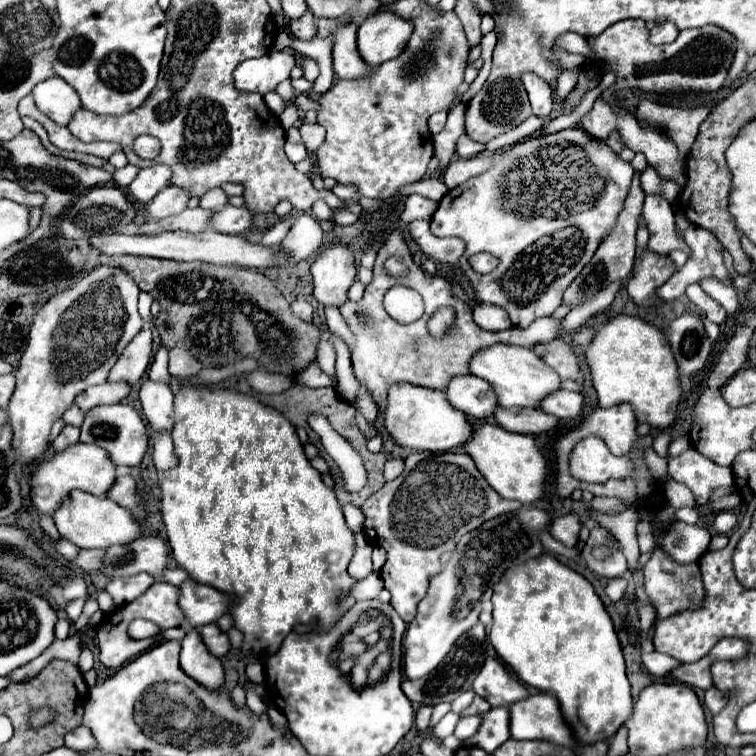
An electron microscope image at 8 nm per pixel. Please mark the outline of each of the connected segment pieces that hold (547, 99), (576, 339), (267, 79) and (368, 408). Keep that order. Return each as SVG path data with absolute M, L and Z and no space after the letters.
M525 73L523 85L527 89L533 115L549 117L551 105L553 105L553 89L543 79L539 79L535 73Z
M581 329L581 331L577 331L575 335L573 335L573 341L571 341L571 345L573 347L587 347L589 345L589 341L591 341L591 337L593 337L593 329Z
M269 51L263 57L243 61L233 77L235 85L241 91L257 91L261 95L273 91L281 81L289 79L291 69L295 67L295 57L287 51Z
M361 387L359 389L359 397L357 397L357 403L359 403L359 407L361 407L361 415L369 421L369 423L373 423L375 419L377 419L377 413L379 413L379 407L375 405L375 401L367 395L367 391L365 391L365 387Z

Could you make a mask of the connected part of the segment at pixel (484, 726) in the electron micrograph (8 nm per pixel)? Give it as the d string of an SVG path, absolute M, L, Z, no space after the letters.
M493 707L483 715L483 721L473 739L467 739L467 747L479 747L493 753L511 737L509 733L509 707Z

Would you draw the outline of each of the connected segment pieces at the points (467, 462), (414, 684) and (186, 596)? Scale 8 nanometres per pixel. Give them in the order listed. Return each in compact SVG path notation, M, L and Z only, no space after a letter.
M411 453L405 459L405 471L385 483L381 491L373 493L361 507L365 513L365 537L387 551L381 579L401 619L409 623L415 617L417 603L427 593L429 577L441 571L441 553L453 551L467 531L477 529L497 515L519 511L521 507L517 501L499 497L465 453Z
M477 623L471 631L467 631L465 635L461 635L457 639L457 643L453 645L453 649L449 651L449 655L443 659L443 663L431 671L427 677L417 679L417 681L409 681L405 679L401 683L403 693L407 695L409 701L413 703L425 703L425 705L437 705L441 701L453 701L459 693L469 691L471 683L475 679L475 675L479 673L485 657L487 657L487 637L485 637L485 627L481 623Z
M185 579L179 589L181 589L179 607L185 615L185 625L197 629L201 625L215 623L221 615L227 613L229 595L215 591L213 587L201 585L193 579Z

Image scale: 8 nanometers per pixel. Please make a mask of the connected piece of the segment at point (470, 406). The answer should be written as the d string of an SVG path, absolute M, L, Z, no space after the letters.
M475 375L453 377L443 391L447 401L471 419L489 417L497 407L497 397L489 383Z

